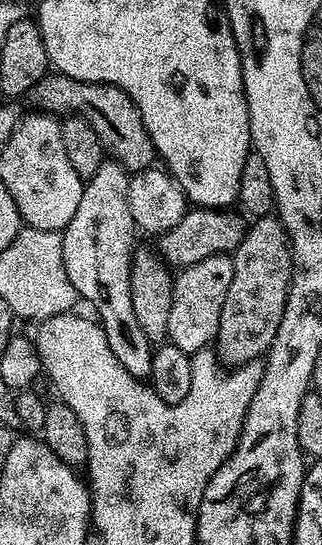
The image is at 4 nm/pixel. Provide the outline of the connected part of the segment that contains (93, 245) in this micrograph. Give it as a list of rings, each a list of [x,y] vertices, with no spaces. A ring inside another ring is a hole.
[[[105,158],[102,166],[98,166],[94,178],[90,178],[83,185],[82,196],[79,199],[78,210],[62,231],[62,262],[66,266],[66,278],[74,286],[77,297],[88,304],[97,312],[98,323],[104,329],[106,342],[118,362],[135,380],[147,381],[151,377],[153,345],[142,334],[142,326],[138,326],[138,317],[134,315],[134,302],[130,302],[132,287],[132,257],[137,247],[136,236],[138,229],[134,218],[130,214],[128,201],[128,181],[130,173],[127,168],[120,165],[117,160]]]

